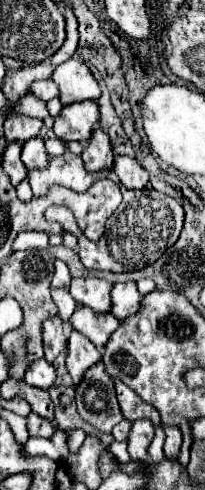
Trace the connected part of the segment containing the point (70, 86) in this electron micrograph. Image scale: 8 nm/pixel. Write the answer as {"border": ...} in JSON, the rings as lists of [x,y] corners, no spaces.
{"border":[[[68,59],[60,67],[56,67],[52,79],[60,87],[60,101],[64,105],[70,103],[80,103],[86,99],[98,101],[100,97],[100,87],[98,81],[94,79],[90,67],[84,61],[78,59]]]}

